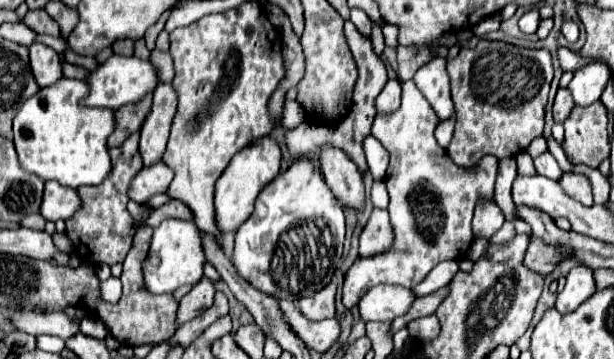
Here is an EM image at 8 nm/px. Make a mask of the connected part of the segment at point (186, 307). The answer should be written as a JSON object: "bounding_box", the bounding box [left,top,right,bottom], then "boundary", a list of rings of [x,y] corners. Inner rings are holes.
{"bounding_box":[178,277,214,325],"boundary":[[[202,277],[200,283],[196,287],[192,287],[192,291],[188,295],[182,297],[180,307],[178,307],[178,325],[184,325],[186,321],[198,317],[200,313],[204,313],[206,309],[212,307],[214,301],[214,283],[208,277]]]}

